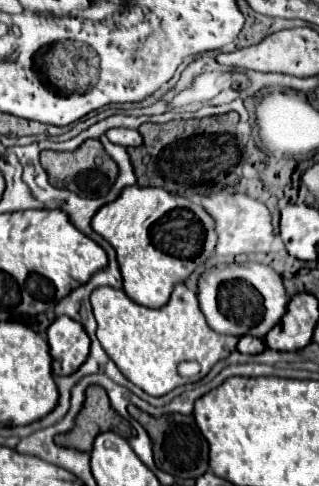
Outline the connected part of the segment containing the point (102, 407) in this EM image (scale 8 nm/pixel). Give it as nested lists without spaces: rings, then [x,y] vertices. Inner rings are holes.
[[[89,387],[85,405],[75,421],[75,427],[69,433],[57,435],[55,443],[71,449],[91,449],[93,439],[103,431],[117,431],[121,423],[119,415],[113,411],[109,397],[103,387]]]

